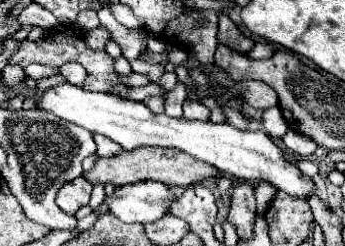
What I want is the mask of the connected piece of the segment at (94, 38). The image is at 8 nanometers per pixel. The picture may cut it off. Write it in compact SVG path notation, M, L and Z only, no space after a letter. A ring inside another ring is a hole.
M100 25L100 27L92 29L92 31L88 31L88 33L84 35L84 41L86 41L86 45L92 47L92 49L104 49L106 43L110 41L110 31L108 31L104 25Z

